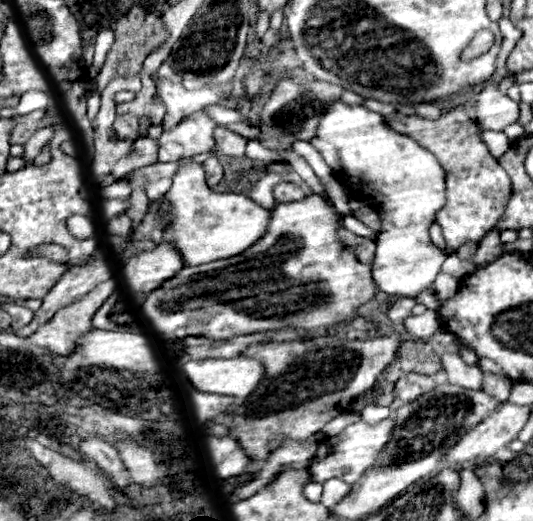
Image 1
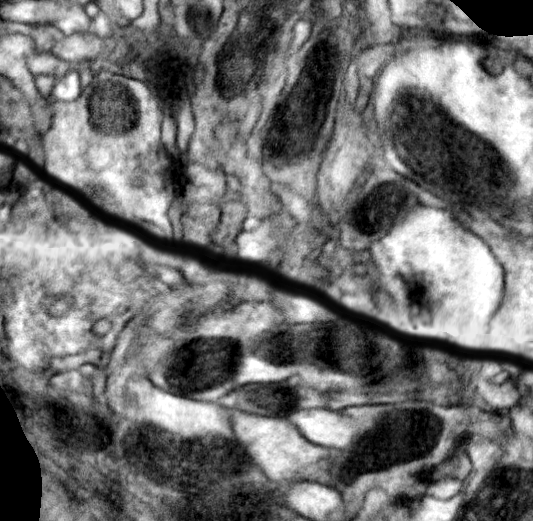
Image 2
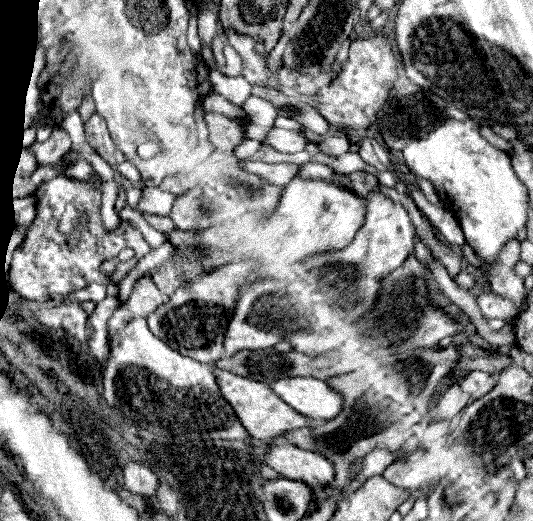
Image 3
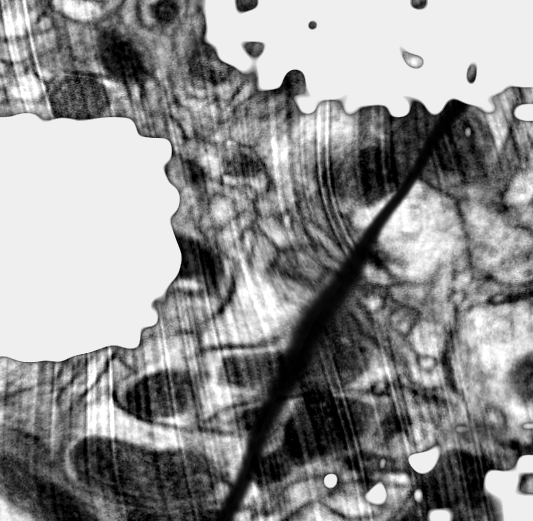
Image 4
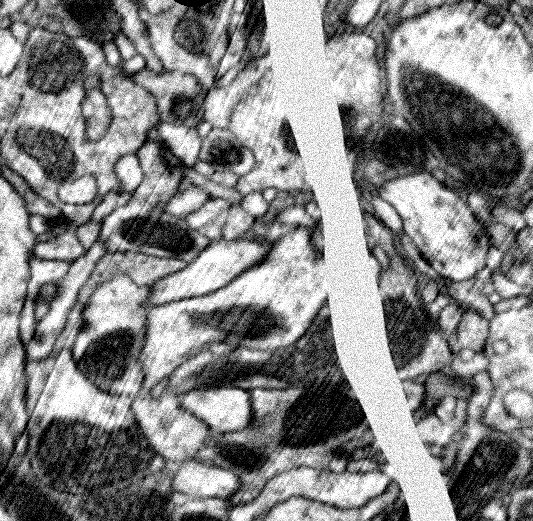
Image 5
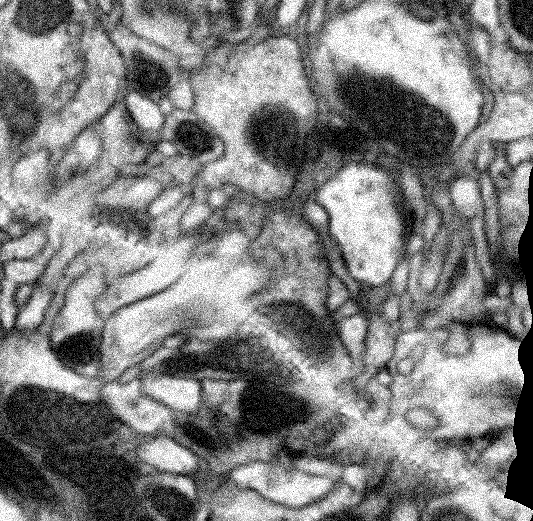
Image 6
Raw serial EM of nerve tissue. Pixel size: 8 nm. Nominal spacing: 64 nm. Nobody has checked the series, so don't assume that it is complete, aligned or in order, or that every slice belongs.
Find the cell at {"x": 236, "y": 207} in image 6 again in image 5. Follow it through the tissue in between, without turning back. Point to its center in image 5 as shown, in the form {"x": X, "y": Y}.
{"x": 295, "y": 216}

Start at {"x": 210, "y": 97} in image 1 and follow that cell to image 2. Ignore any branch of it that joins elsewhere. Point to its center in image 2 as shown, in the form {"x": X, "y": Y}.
{"x": 232, "y": 155}

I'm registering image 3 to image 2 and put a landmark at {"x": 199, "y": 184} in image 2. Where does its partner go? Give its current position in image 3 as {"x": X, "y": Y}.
{"x": 221, "y": 88}

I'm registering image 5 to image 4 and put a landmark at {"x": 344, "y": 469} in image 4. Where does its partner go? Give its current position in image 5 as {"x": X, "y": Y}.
{"x": 340, "y": 462}

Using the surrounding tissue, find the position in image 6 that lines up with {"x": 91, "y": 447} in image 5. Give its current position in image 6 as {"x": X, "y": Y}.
{"x": 63, "y": 410}

